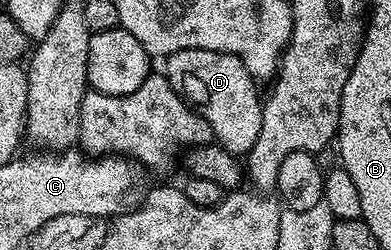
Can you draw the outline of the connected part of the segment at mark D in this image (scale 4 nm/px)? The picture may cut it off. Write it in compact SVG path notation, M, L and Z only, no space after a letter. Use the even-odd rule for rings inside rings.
M182 48L166 57L165 64L167 81L209 122L218 145L232 154L250 152L257 134L261 134L263 100L255 89L257 81L245 70L241 58L217 50Z

